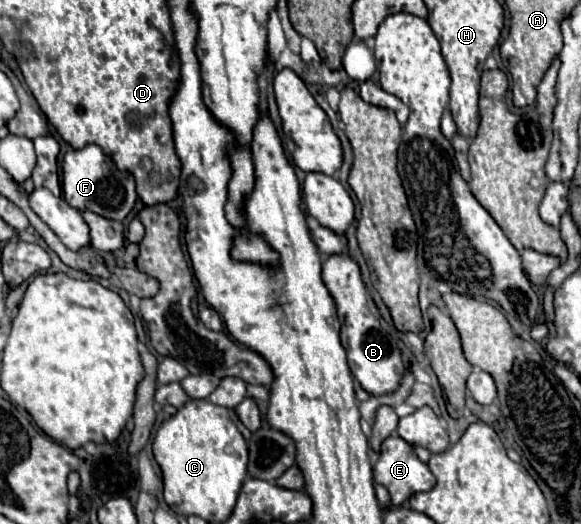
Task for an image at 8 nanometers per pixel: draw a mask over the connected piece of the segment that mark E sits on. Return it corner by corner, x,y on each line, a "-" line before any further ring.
400,436
384,440
380,460
374,466
374,480
390,492
394,506
404,504
416,492
432,490
436,484
430,468

